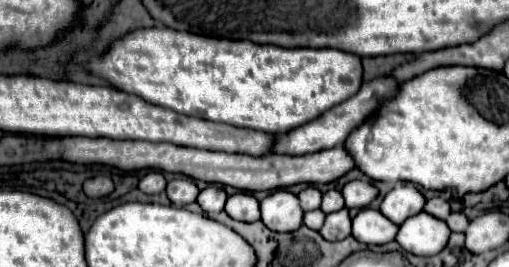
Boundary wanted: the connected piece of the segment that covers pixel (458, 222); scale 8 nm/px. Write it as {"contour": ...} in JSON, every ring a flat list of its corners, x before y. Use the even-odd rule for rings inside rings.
{"contour":[[451,213,445,221,451,231,465,231,465,227,467,227,467,217,463,213]]}

